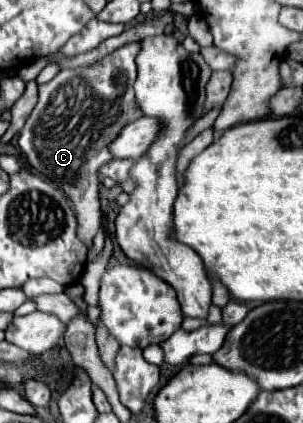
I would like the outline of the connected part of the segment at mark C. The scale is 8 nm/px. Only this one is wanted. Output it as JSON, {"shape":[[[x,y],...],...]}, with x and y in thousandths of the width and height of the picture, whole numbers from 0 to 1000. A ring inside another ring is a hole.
{"shape":[[[416,104],[304,161],[257,170],[264,189],[244,189],[244,175],[185,175],[158,199],[132,203],[125,246],[99,265],[66,312],[59,340],[92,388],[172,426],[224,463],[257,511],[257,563],[271,563],[290,582],[304,577],[337,520],[323,473],[323,402],[370,378],[356,340],[416,293],[442,288],[469,270],[449,251],[436,213],[449,189],[442,142],[455,123],[462,104]],[[290,426],[304,426],[304,435],[284,435]]]}

